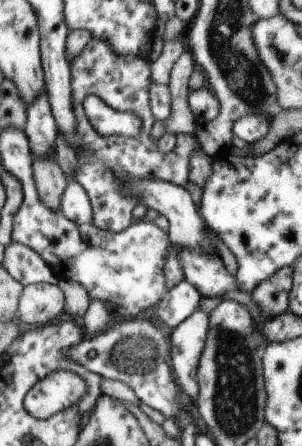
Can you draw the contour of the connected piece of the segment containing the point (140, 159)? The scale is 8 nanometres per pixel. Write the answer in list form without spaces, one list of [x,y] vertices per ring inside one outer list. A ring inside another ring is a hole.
[[[90,39],[82,53],[72,61],[70,85],[72,85],[72,113],[74,113],[74,133],[76,133],[76,167],[72,169],[72,181],[80,183],[90,195],[92,203],[92,225],[98,229],[120,233],[134,223],[132,211],[138,203],[128,191],[132,181],[166,181],[170,185],[184,187],[188,183],[188,161],[190,153],[196,149],[192,135],[176,135],[176,147],[170,153],[162,153],[154,139],[150,137],[150,125],[156,121],[150,111],[150,63],[138,57],[118,57],[106,41]],[[96,95],[114,111],[132,111],[142,119],[142,131],[136,137],[102,137],[96,135],[84,113],[84,99]]]

